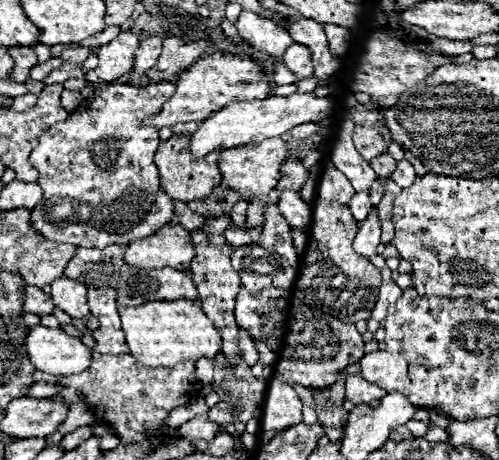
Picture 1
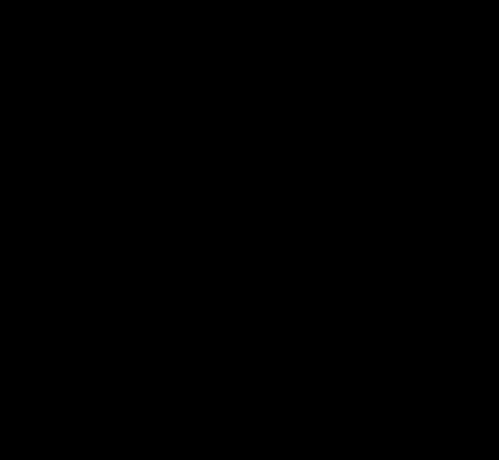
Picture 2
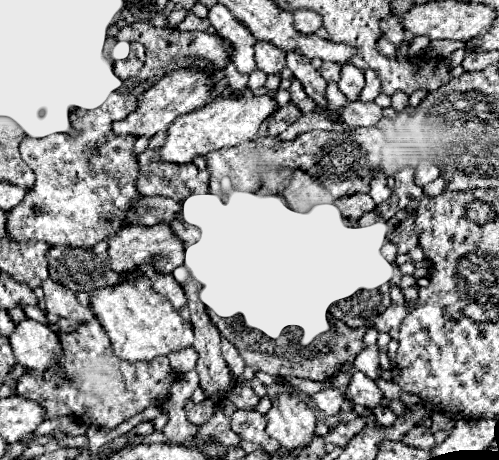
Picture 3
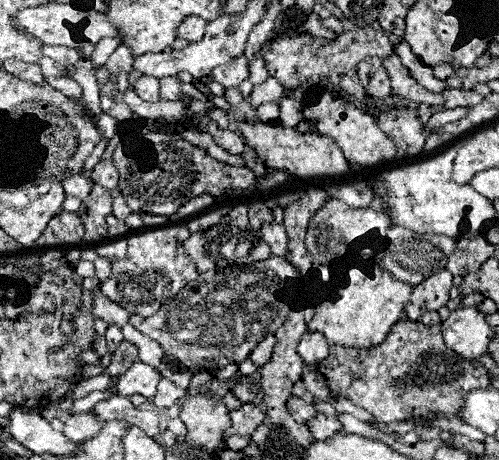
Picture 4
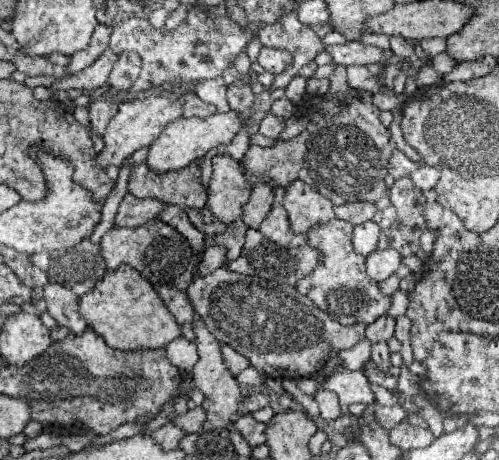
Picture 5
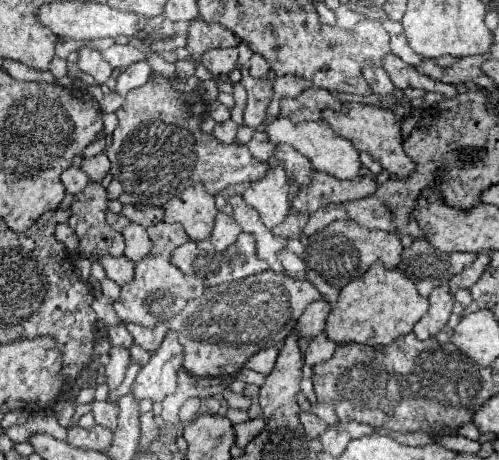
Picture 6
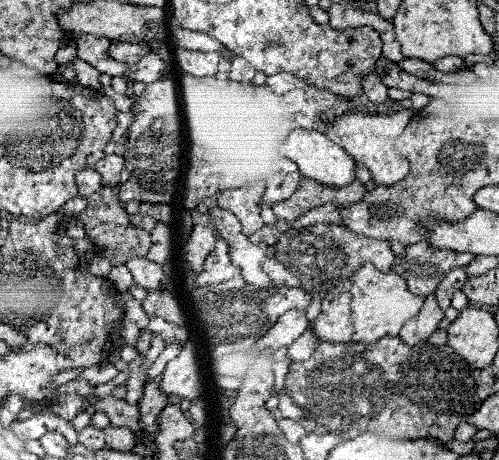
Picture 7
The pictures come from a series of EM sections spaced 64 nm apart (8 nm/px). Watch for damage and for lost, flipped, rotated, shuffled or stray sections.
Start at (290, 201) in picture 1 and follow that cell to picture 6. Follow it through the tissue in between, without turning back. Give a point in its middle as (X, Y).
(224, 234)

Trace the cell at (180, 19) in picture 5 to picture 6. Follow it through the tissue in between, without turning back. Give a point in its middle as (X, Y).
(327, 16)

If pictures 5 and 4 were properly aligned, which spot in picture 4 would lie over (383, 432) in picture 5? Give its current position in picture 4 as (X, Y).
(112, 423)

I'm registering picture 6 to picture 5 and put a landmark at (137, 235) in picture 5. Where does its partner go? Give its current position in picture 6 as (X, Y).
(361, 235)

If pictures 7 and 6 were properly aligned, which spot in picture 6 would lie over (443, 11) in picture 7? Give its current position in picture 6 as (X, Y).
(450, 10)

